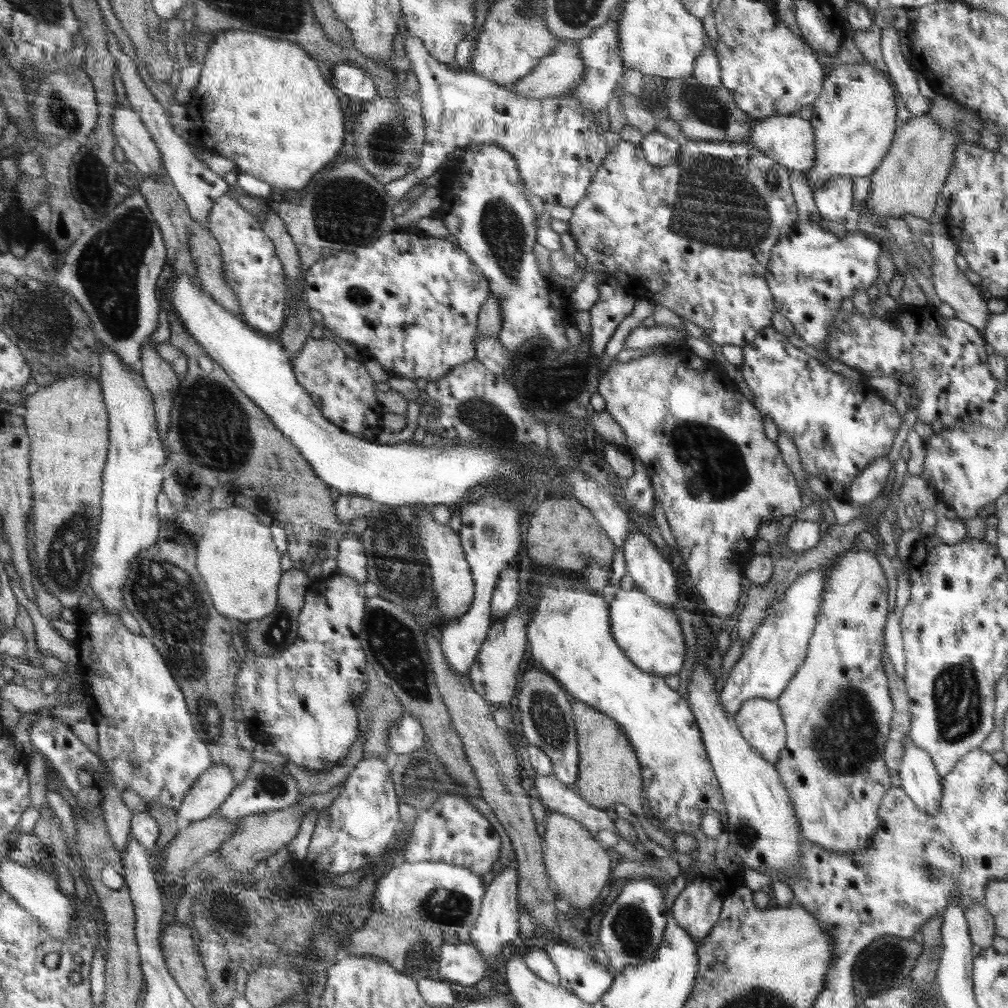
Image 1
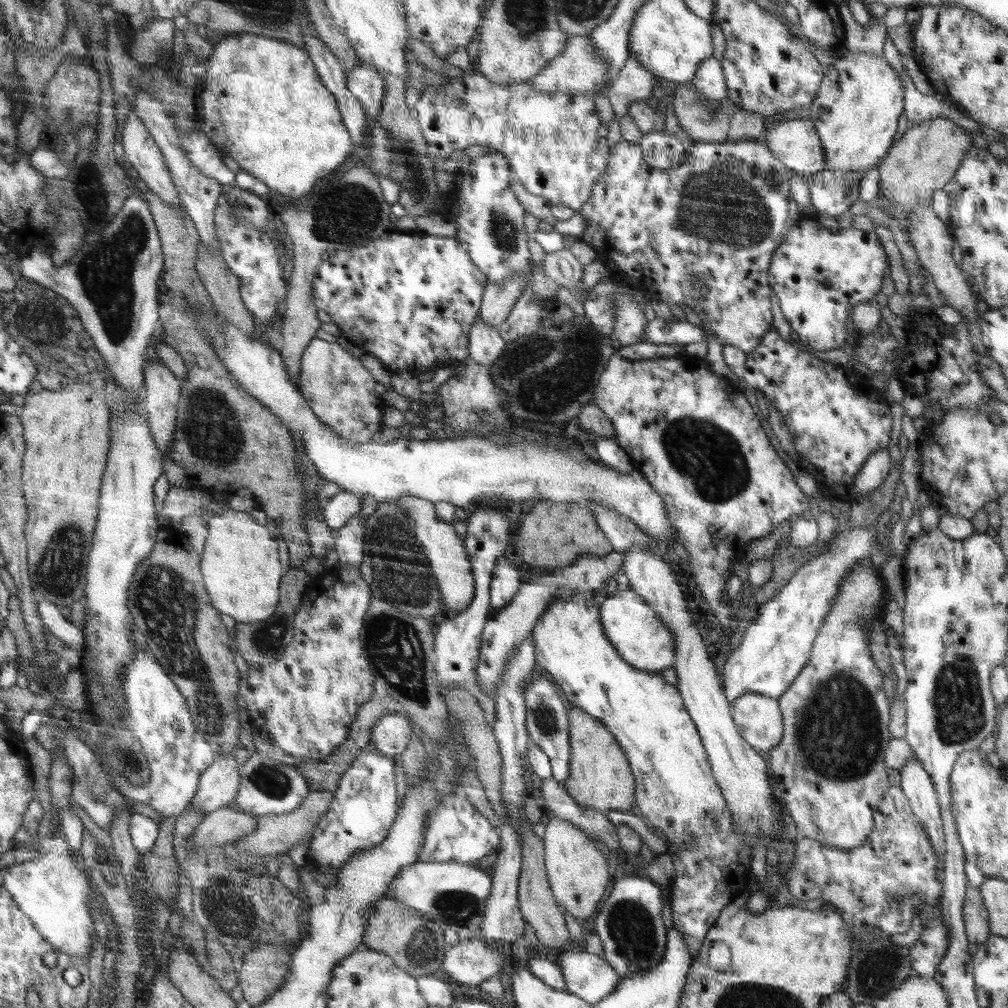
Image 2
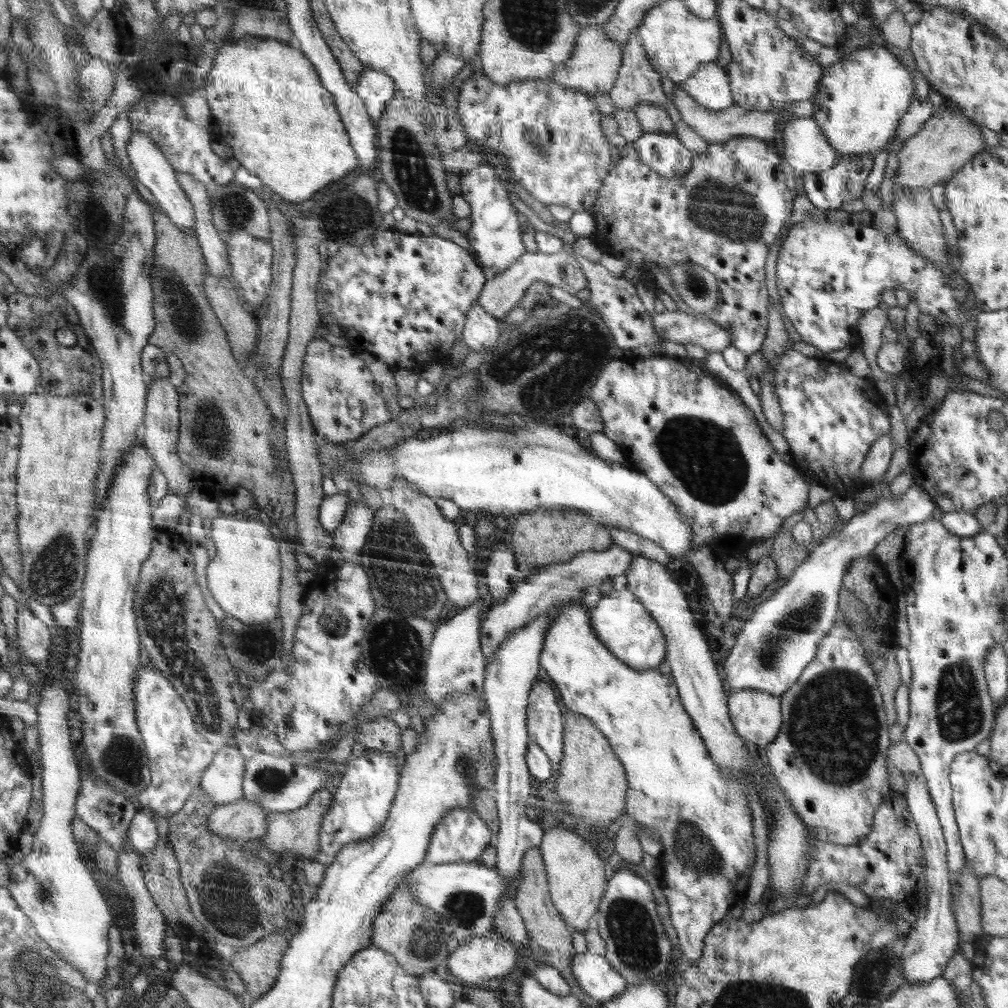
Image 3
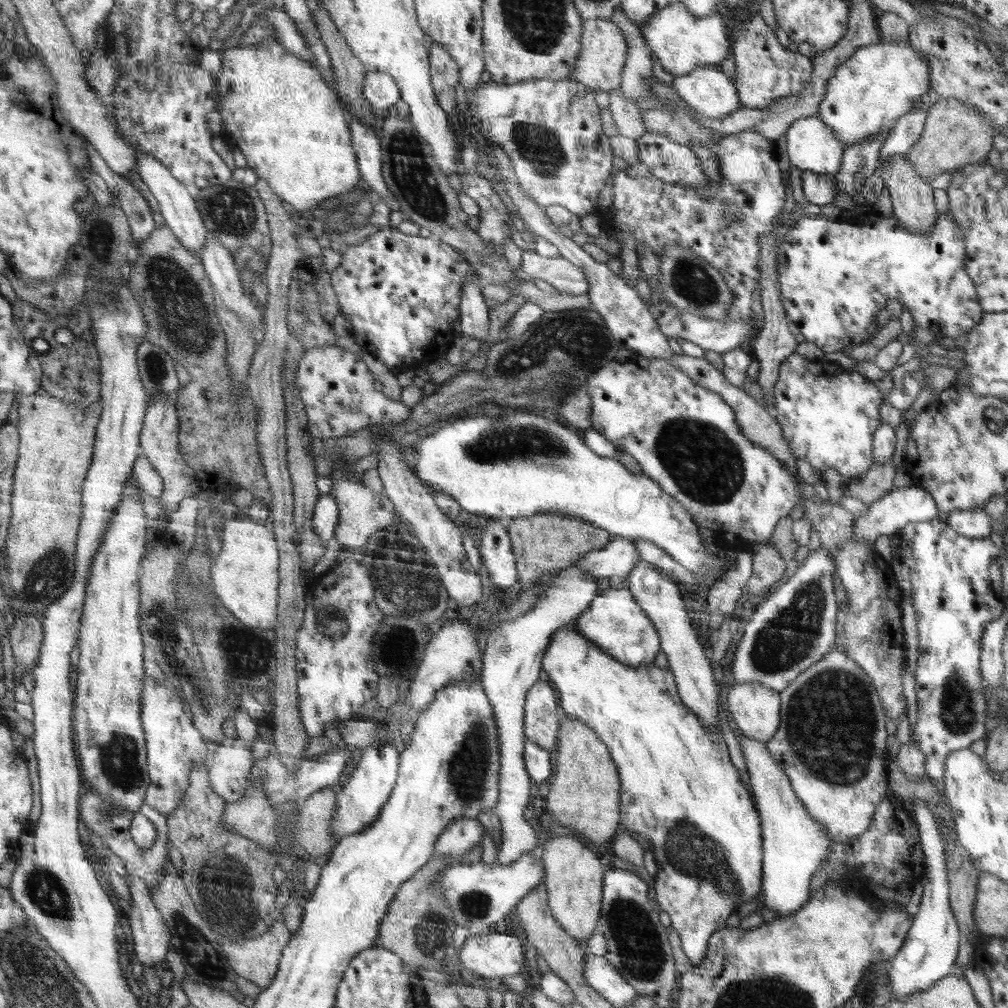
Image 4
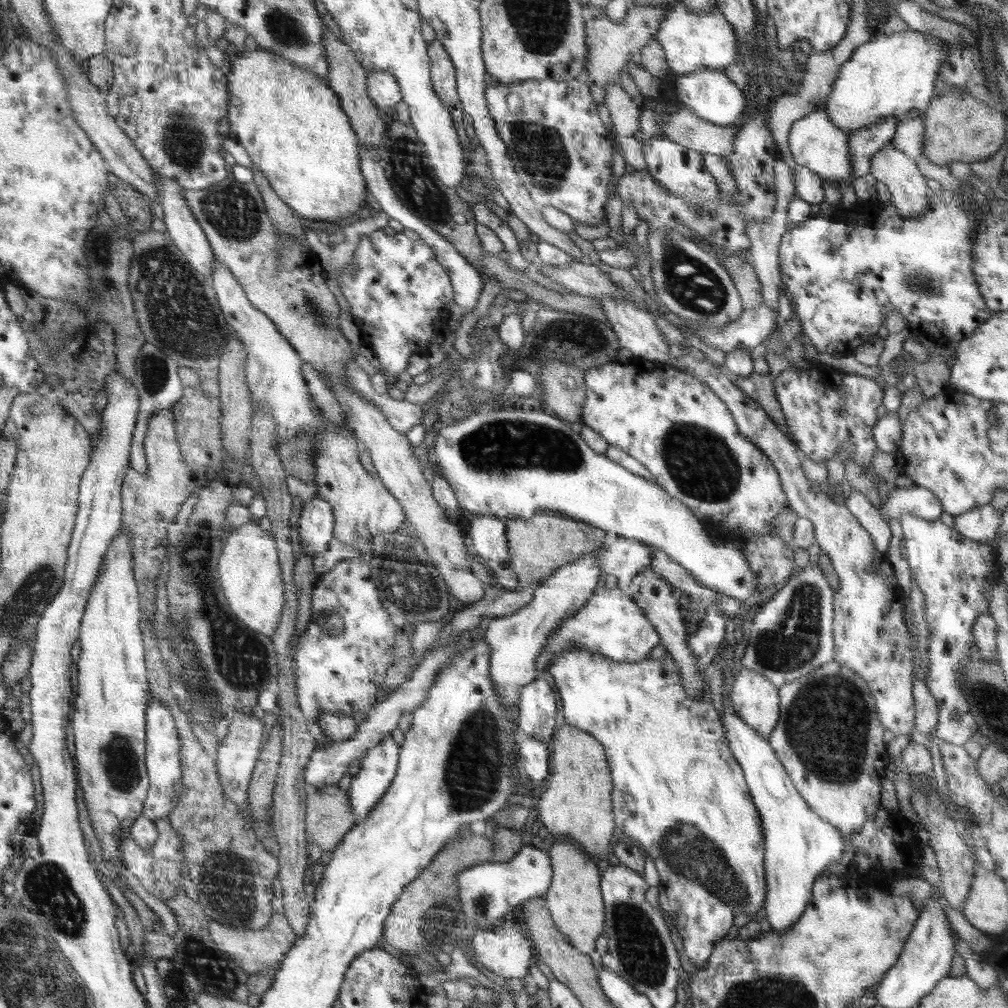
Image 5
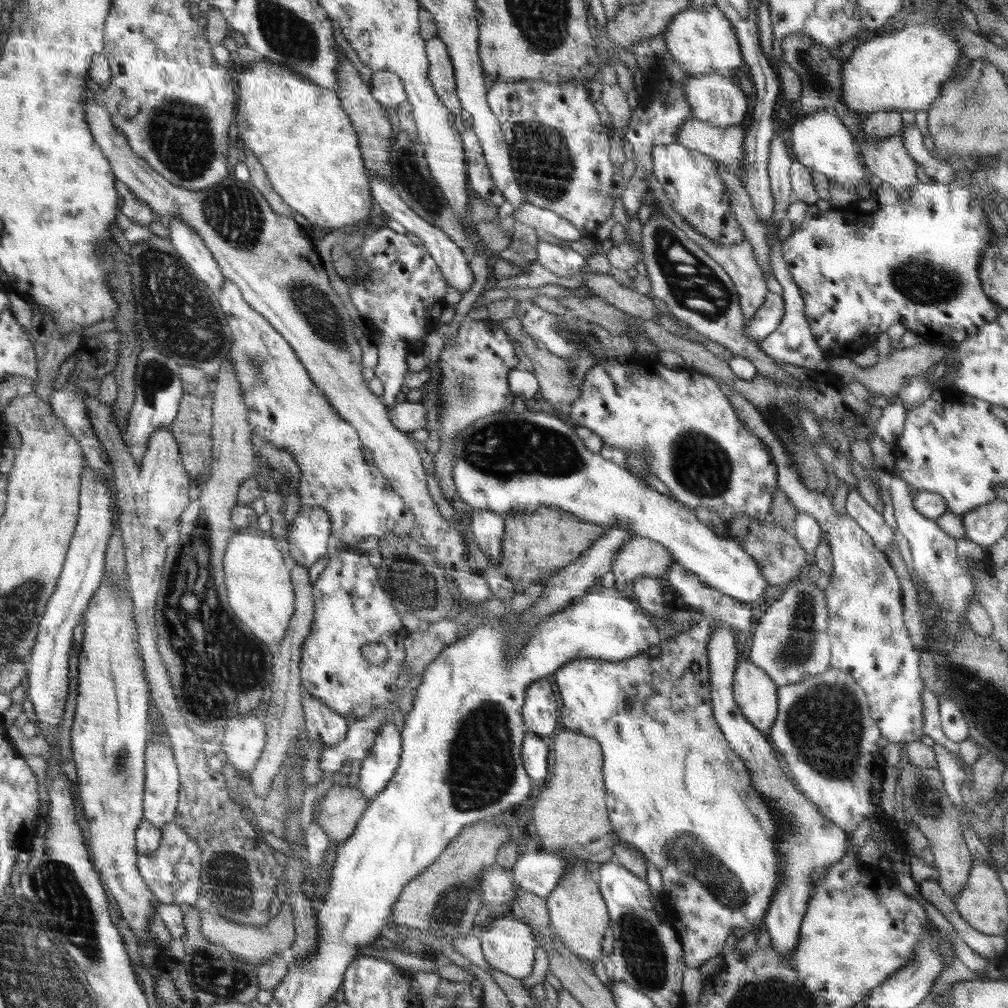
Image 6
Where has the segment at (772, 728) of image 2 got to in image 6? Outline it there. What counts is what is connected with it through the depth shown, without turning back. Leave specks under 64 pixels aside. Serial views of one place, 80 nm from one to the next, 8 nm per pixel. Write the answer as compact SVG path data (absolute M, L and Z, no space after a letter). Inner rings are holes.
M748 658L737 665L733 697L742 714L767 738L775 724L780 698L777 683Z

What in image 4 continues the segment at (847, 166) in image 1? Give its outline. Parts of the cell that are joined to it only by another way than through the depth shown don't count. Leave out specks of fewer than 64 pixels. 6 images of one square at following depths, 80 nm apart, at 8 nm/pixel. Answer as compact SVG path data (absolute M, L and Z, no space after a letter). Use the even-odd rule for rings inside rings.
M880 38L878 43L858 49L835 68L817 114L845 147L873 134L889 132L897 119L921 104L919 101L930 88L928 65L926 59L912 49L908 38L902 41Z

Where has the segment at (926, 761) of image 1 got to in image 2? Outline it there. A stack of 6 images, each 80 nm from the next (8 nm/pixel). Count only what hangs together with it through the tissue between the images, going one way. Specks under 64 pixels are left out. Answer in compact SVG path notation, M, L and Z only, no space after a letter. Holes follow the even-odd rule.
M914 755L901 768L901 785L899 786L909 800L913 813L923 824L924 832L928 836L926 842L930 842L935 850L936 878L943 884L945 869L945 832L944 822L941 819L939 798L934 788L934 783L924 768L922 761Z

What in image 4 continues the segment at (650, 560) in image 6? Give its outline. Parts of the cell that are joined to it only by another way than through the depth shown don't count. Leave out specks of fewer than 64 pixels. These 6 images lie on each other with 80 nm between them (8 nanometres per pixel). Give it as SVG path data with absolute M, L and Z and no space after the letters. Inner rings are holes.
M616 536L604 549L584 554L574 565L589 570L597 580L621 576L626 581L630 571L640 560L640 555L633 542Z

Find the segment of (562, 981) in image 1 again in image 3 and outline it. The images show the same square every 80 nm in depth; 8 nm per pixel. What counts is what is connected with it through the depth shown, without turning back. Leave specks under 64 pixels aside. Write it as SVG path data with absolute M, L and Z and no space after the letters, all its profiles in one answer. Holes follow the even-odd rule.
M590 951L578 953L572 962L572 971L585 993L598 1002L610 1002L628 989L626 979L613 969L612 963L604 955Z

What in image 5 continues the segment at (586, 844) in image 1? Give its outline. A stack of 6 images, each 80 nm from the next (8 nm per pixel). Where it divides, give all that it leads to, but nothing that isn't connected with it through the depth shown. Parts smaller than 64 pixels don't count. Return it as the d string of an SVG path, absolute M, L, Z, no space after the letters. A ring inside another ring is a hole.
M570 841L547 842L545 850L552 865L552 882L544 896L549 914L557 930L573 944L578 951L589 954L596 951L596 938L605 932L604 904L600 894L601 879L596 864L590 855Z

